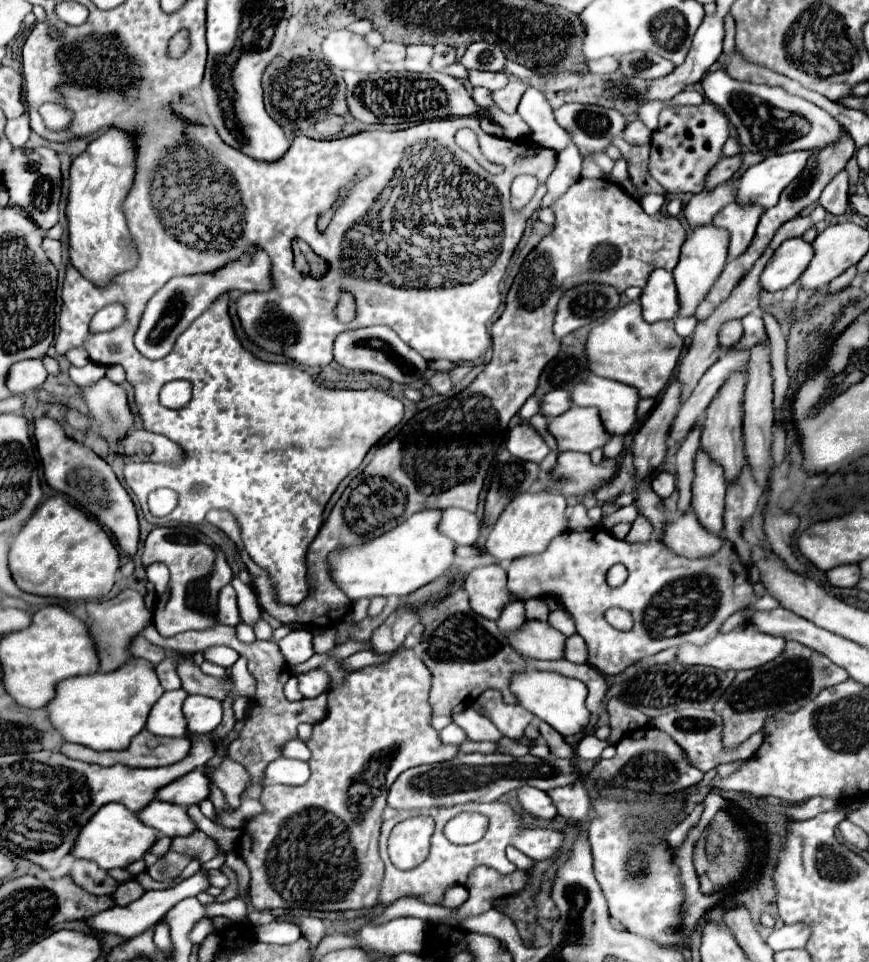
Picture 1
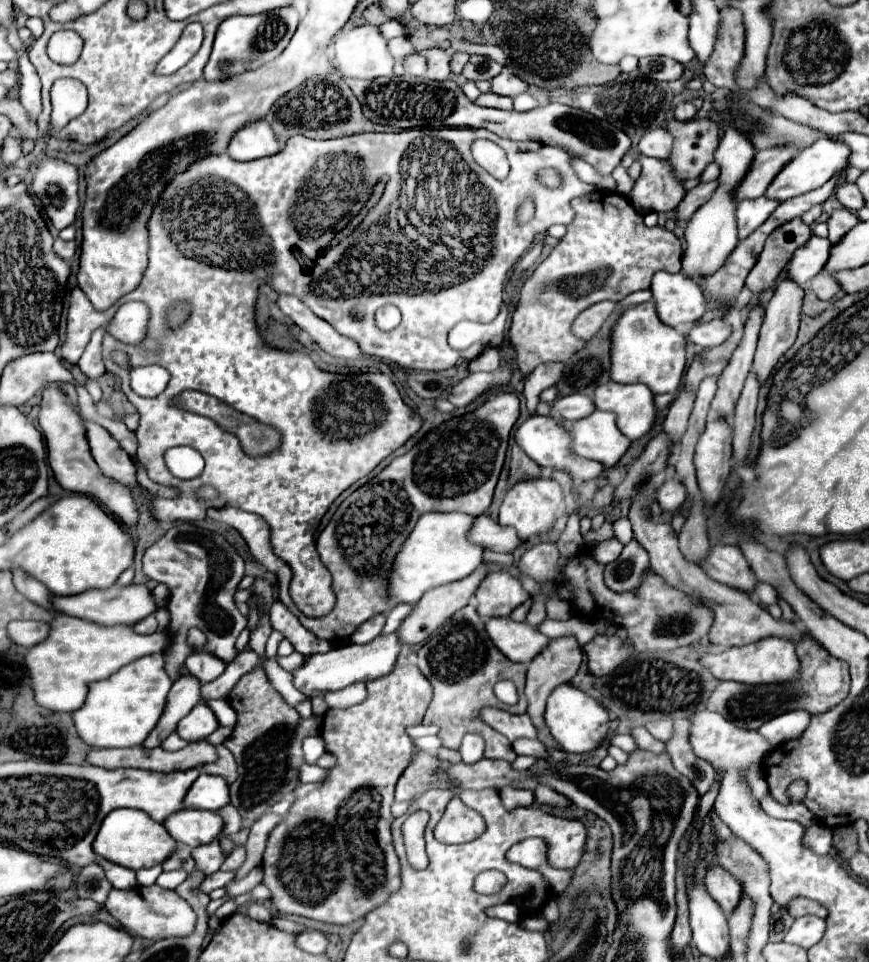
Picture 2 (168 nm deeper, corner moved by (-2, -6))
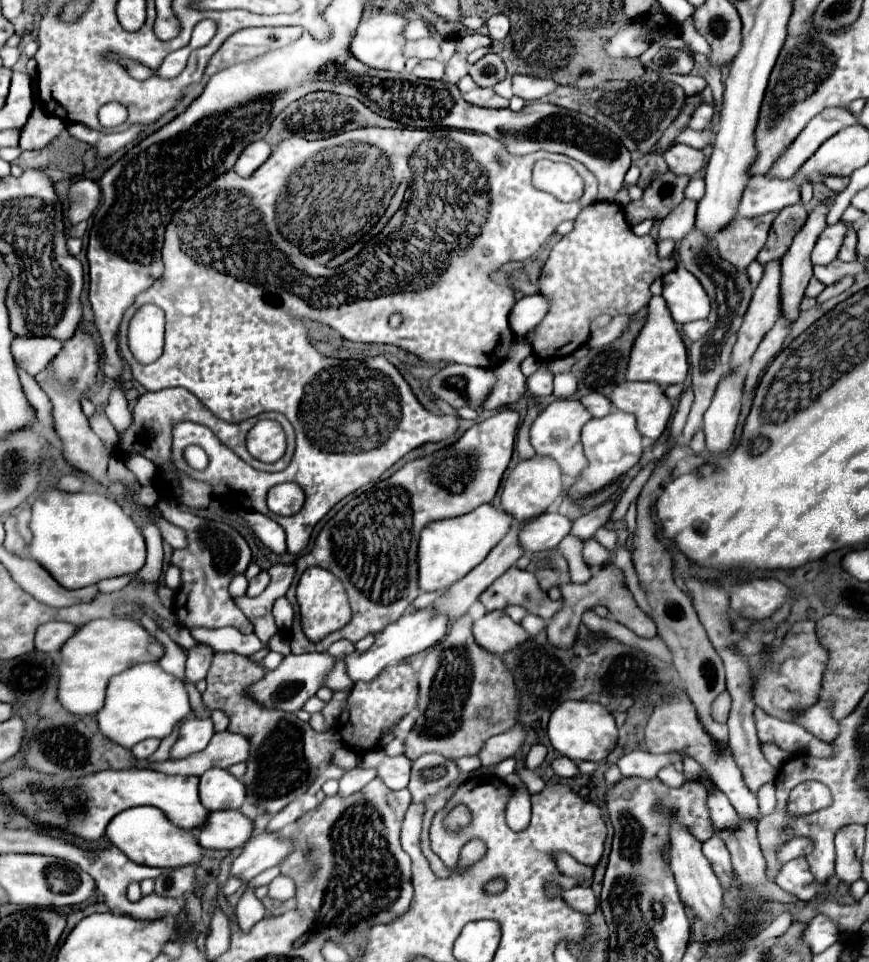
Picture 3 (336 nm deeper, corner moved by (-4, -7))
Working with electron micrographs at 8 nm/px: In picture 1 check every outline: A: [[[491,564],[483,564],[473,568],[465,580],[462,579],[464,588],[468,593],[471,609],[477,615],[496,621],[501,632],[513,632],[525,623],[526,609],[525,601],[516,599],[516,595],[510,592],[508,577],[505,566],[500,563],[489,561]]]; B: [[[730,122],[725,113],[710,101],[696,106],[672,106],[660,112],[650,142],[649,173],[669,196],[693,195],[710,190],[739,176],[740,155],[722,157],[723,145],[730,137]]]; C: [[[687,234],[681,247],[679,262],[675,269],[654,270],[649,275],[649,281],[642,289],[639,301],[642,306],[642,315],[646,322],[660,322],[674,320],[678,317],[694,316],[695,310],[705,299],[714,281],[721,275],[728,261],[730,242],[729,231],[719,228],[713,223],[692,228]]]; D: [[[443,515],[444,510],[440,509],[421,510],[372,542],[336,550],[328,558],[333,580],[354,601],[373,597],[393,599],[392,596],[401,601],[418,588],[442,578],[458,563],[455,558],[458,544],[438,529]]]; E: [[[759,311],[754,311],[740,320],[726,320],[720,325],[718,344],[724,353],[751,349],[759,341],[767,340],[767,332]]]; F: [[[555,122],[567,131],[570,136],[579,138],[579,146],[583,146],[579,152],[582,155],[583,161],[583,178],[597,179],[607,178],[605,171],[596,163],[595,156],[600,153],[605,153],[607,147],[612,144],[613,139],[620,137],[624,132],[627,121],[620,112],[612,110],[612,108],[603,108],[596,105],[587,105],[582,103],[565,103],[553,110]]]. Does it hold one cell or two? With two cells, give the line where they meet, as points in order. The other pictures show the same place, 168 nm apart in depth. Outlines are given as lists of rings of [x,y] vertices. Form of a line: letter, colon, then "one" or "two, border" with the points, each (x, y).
A: two, border (516, 599), (513, 599), (495, 620)
B: two, border (722, 157), (707, 172), (704, 178), (704, 186), (706, 188)
C: two, border (672, 271), (679, 297), (679, 316)
D: one
E: two, border (740, 320), (742, 328), (740, 338), (730, 346), (722, 347)
F: one

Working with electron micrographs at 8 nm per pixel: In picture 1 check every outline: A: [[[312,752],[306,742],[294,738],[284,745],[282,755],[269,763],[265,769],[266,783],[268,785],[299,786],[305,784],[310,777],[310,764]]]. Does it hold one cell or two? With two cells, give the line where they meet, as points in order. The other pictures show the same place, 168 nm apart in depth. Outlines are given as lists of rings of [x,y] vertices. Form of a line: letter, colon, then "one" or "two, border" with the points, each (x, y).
A: two, border (282, 756), (298, 758), (307, 762)

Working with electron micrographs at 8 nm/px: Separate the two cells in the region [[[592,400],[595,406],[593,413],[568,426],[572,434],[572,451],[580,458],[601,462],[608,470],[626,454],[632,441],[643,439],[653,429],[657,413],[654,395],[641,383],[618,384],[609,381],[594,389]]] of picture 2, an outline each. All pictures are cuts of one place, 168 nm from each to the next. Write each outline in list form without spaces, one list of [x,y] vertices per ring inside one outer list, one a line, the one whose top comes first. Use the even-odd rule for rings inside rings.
[[[606,382],[594,389],[595,409],[615,414],[616,424],[628,440],[643,439],[656,420],[654,395],[641,383]]]
[[[595,409],[589,416],[568,426],[572,434],[572,451],[580,458],[604,464],[605,469],[616,465],[632,444],[616,424],[616,416]]]

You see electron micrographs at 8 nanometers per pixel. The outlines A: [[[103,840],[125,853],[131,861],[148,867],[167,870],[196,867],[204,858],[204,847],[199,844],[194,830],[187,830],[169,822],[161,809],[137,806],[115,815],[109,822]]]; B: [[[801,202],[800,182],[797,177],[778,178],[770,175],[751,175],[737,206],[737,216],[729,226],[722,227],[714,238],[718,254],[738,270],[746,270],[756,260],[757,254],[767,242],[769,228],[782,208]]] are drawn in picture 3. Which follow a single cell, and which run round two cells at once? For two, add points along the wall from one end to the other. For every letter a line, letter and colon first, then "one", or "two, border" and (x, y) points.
A: one
B: two, border (777, 212), (769, 211), (755, 217), (737, 216)

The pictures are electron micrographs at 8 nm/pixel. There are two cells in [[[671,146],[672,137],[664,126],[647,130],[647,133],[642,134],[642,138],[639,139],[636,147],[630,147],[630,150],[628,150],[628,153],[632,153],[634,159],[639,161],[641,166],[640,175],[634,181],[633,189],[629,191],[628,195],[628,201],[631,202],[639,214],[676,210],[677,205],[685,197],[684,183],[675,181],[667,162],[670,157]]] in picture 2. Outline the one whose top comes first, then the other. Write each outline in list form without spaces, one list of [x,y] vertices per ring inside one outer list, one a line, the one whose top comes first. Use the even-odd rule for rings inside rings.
[[[656,127],[642,134],[642,138],[636,144],[636,151],[645,156],[667,161],[670,157],[671,146],[672,137],[666,127]]]
[[[630,147],[628,153],[640,162],[641,172],[629,191],[628,201],[637,213],[669,212],[676,210],[677,205],[685,197],[684,183],[675,181],[669,163],[659,158],[645,156],[636,147]]]

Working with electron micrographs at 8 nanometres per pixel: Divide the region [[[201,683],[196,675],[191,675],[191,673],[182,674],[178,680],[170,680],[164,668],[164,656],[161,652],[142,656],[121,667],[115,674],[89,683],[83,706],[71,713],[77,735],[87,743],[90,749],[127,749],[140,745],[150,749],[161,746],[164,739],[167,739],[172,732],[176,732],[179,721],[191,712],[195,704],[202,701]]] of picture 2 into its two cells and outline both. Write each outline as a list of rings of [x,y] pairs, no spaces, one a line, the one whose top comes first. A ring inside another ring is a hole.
[[[161,652],[142,656],[115,674],[89,683],[83,706],[71,713],[77,735],[90,749],[127,749],[142,745],[162,717],[172,685]]]
[[[182,674],[181,678],[173,681],[169,689],[166,701],[166,709],[162,717],[159,717],[154,730],[147,735],[142,746],[144,748],[156,748],[161,746],[172,732],[176,732],[179,721],[182,720],[191,709],[202,701],[200,696],[200,682],[196,675]]]

